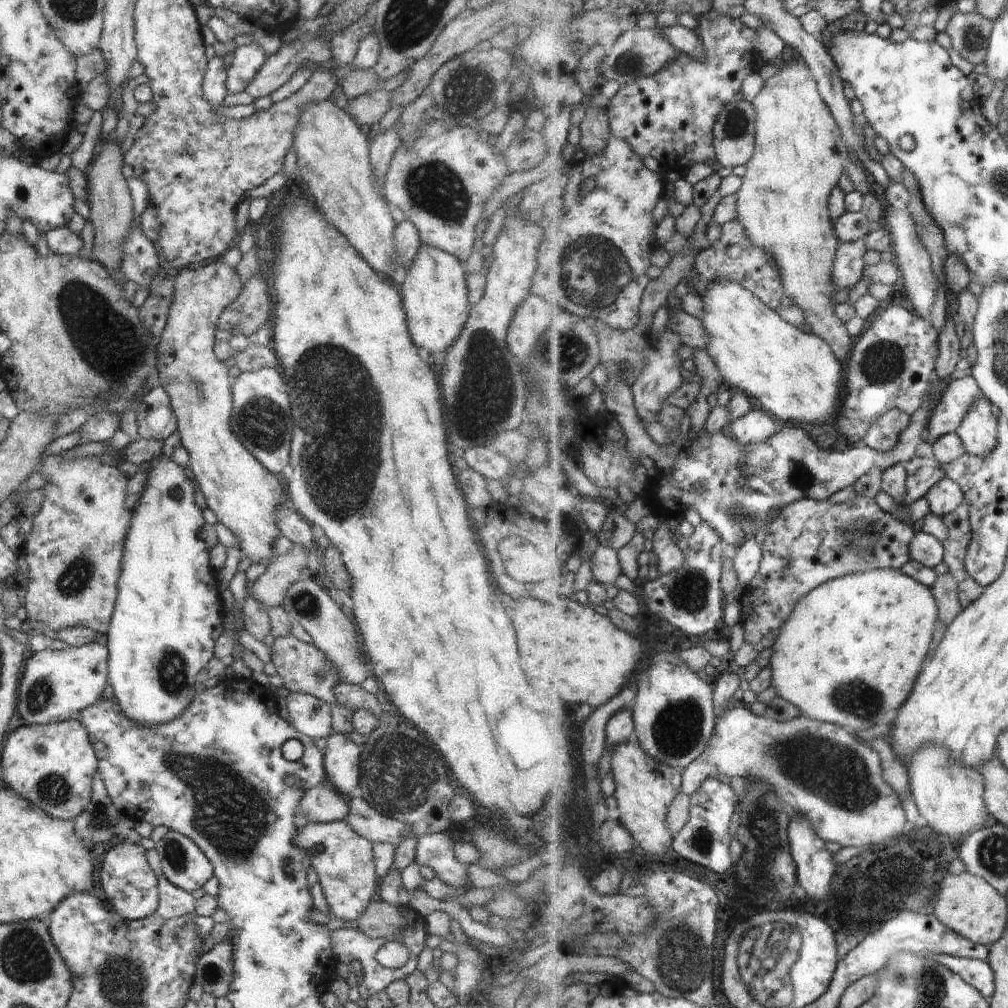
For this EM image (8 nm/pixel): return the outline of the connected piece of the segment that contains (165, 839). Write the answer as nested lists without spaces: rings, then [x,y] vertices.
[[[168,829],[155,843],[162,872],[172,886],[193,893],[213,877],[212,864],[190,838]]]

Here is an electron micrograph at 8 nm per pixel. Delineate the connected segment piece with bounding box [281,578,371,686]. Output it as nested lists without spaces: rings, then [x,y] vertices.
[[[315,578],[309,580],[299,579],[290,588],[286,588],[286,594],[282,598],[284,612],[293,622],[298,622],[312,638],[312,645],[323,653],[325,659],[338,668],[342,683],[361,686],[368,676],[371,675],[369,663],[364,665],[364,659],[360,651],[364,652],[364,646],[360,641],[360,635],[334,600],[329,596],[328,589]]]

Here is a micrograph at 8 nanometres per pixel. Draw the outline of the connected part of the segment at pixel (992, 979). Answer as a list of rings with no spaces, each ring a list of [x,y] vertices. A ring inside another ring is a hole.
[[[921,952],[919,955],[934,957],[938,962],[945,964],[948,968],[956,971],[962,978],[965,978],[972,986],[988,994],[988,998],[996,992],[996,974],[990,966],[990,962],[968,957],[955,957],[954,955],[938,955],[937,953]]]

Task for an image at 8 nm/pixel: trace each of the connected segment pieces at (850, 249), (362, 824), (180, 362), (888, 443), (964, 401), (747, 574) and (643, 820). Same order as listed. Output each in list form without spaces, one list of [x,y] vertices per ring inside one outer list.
[[[866,238],[856,242],[841,242],[834,266],[834,278],[838,290],[852,290],[862,280],[868,254]]]
[[[362,798],[347,801],[349,812],[343,822],[370,843],[388,843],[396,847],[404,842],[404,838],[408,838],[410,826],[405,819],[397,820],[383,816],[372,806],[368,806]]]
[[[222,258],[180,268],[173,277],[168,320],[156,344],[156,384],[170,398],[180,444],[189,454],[187,471],[198,481],[207,508],[234,534],[252,565],[270,563],[274,540],[281,534],[274,512],[286,502],[285,487],[232,434],[233,379],[213,350],[218,318],[238,297],[242,282]]]
[[[892,409],[890,413],[883,414],[865,442],[881,453],[894,450],[905,430],[911,426],[911,416],[900,409]]]
[[[972,376],[959,377],[947,388],[931,421],[927,442],[935,445],[944,435],[956,433],[970,412],[970,407],[979,398],[986,397],[978,380]]]
[[[750,539],[746,545],[742,545],[733,559],[734,571],[737,578],[744,585],[749,586],[758,576],[765,557],[764,544]]]
[[[635,738],[634,744],[620,745],[613,756],[615,795],[619,800],[617,816],[629,828],[646,852],[668,855],[673,850],[674,832],[668,826],[668,812],[672,802],[683,792],[683,771],[659,761]]]

